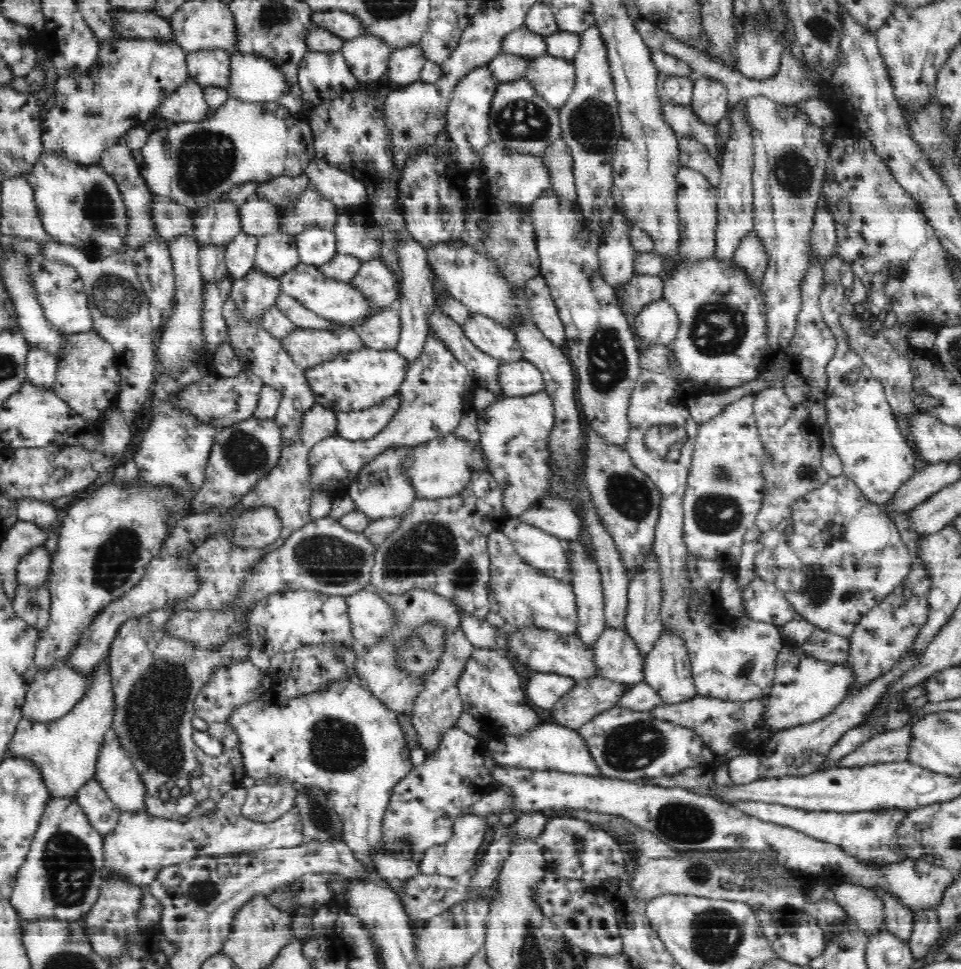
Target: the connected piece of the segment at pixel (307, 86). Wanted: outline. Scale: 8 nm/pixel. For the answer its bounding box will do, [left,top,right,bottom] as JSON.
[298,52,360,106]

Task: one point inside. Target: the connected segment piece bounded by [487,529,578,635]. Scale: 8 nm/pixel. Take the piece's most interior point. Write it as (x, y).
(526, 597)

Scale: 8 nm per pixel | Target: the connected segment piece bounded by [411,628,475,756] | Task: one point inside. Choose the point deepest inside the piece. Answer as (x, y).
(437, 707)

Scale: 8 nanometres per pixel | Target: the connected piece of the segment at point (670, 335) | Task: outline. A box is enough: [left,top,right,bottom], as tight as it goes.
[633,298,680,354]

